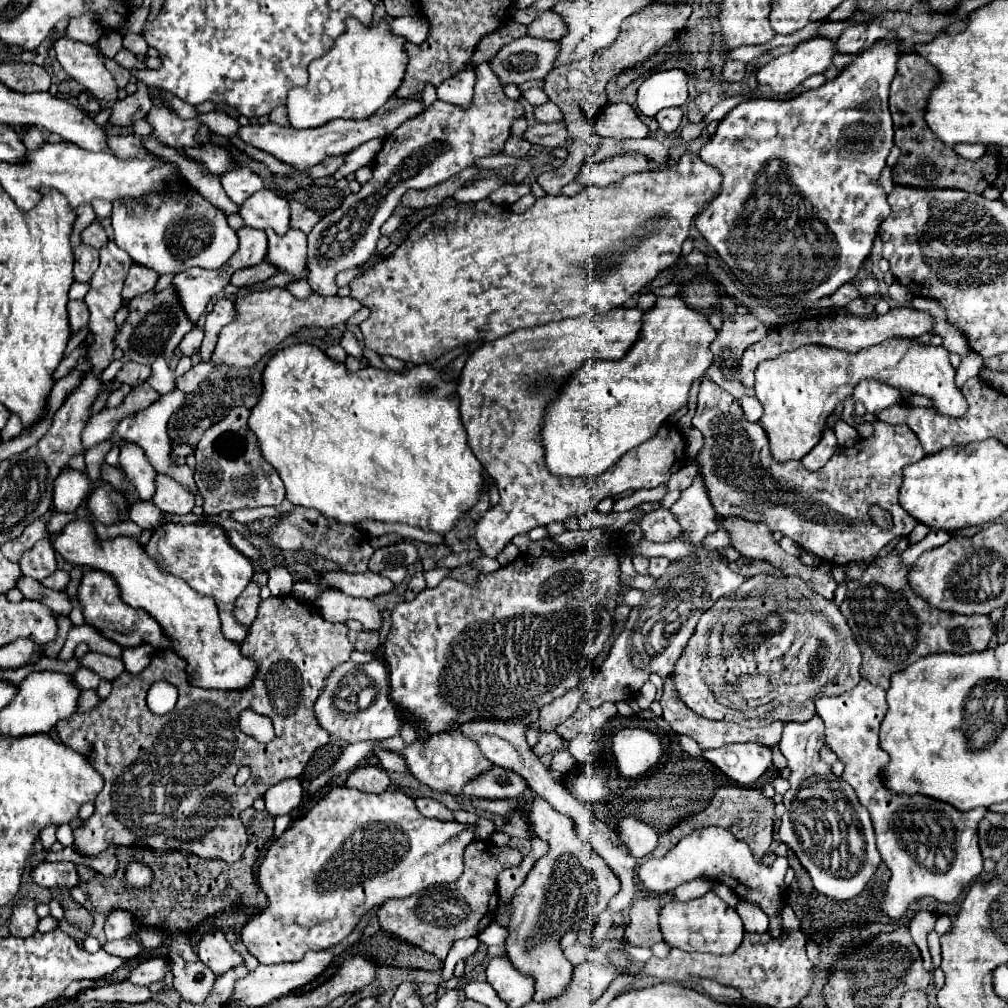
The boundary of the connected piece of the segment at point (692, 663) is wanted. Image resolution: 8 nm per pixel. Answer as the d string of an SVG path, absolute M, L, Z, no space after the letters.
M684 648L682 656L674 666L674 686L676 694L694 714L708 720L726 720L742 726L742 714L738 710L730 710L730 706L722 706L722 702L714 702L714 694L710 694L710 686L706 686L706 678L702 678L702 662L698 662L698 654Z

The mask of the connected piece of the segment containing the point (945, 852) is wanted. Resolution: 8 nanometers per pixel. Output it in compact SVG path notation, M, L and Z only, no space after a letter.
M860 680L856 688L840 696L816 700L816 712L826 726L826 744L846 766L842 780L854 788L860 804L870 812L870 818L876 826L874 830L880 856L892 870L882 908L890 918L900 918L906 912L906 904L914 902L916 898L932 896L940 902L954 902L958 894L976 880L976 876L982 872L978 822L986 814L986 808L960 812L954 806L932 798L890 794L890 790L886 790L882 784L882 770L890 758L878 744L878 730L886 710L886 692L866 680Z

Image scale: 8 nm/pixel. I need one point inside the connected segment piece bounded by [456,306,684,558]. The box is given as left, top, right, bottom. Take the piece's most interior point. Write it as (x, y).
(505, 386)

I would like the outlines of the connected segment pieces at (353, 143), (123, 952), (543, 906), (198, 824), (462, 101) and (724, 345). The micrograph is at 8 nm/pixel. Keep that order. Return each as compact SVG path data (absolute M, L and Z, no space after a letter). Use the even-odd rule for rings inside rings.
M408 100L408 102L404 102L402 106L398 106L392 112L386 112L382 116L374 114L374 116L370 116L366 120L332 120L332 122L324 124L322 128L312 128L312 130L294 130L290 126L280 126L280 124L268 122L264 126L260 126L260 124L242 126L238 130L238 136L246 144L272 154L280 162L286 162L286 164L292 164L298 170L304 170L304 168L312 168L312 166L324 162L328 156L344 156L344 154L352 152L354 148L358 148L360 144L372 140L372 138L386 138L400 124L404 124L406 120L414 118L420 112L422 112L420 100Z
M122 938L122 940L114 940L114 942L106 942L104 950L122 958L136 958L142 952L142 944L134 938Z
M454 794L454 798L464 806L488 810L498 816L508 816L512 810L524 810L532 834L550 844L548 854L534 864L524 884L514 892L510 900L510 936L506 938L506 956L516 970L534 978L534 1002L562 994L562 990L570 982L572 964L562 954L560 938L570 930L574 922L590 914L598 916L608 908L610 898L620 890L618 878L604 864L604 860L578 836L574 820L556 812L546 800L538 796L534 796L532 800L474 800L464 794Z
M272 596L260 602L258 616L240 648L244 656L250 656L258 664L258 674L246 690L228 692L192 688L186 682L186 662L182 662L172 650L162 650L138 676L124 672L114 680L112 694L90 712L72 714L56 724L60 742L84 754L104 778L104 788L94 800L96 812L74 830L74 850L78 854L98 856L114 844L146 846L152 850L186 850L200 858L216 858L228 864L240 860L246 848L240 812L250 808L256 798L264 796L270 786L286 778L298 778L314 750L328 744L330 734L316 720L314 702L320 696L320 690L326 688L330 672L350 660L354 646L348 640L348 628L344 624L326 622L312 604L306 610L306 606L292 596ZM158 680L166 680L178 688L176 708L166 716L156 716L146 706L146 692ZM246 708L272 720L276 734L272 742L262 744L240 730L238 716ZM194 744L202 744L202 752L196 750ZM240 766L250 766L252 776L250 782L238 788L234 786L234 776Z
M462 70L458 74L454 74L452 78L444 80L438 88L438 100L454 104L458 108L468 108L472 104L472 86L476 82L476 74L474 70Z
M736 314L732 318L724 318L722 328L718 330L718 336L710 344L710 352L714 358L712 358L710 368L706 370L706 376L710 376L712 382L720 384L720 388L724 388L726 392L734 392L734 398L742 398L746 394L746 388L738 382L740 356L750 344L762 340L766 334L768 334L768 328L758 318L754 318L752 314Z

